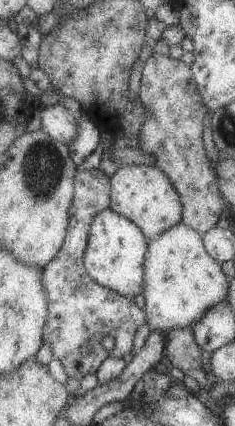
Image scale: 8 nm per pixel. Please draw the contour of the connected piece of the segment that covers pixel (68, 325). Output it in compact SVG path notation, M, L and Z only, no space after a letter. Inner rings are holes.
M98 168L77 169L63 244L42 268L42 285L48 298L48 313L42 328L43 341L50 344L53 358L61 362L66 375L79 381L86 374L96 372L106 356L121 359L124 354L132 354L135 330L146 323L144 309L140 309L132 298L99 286L83 266L89 225L92 218L109 205L110 178L103 176ZM84 344L89 346L87 354L81 354Z

